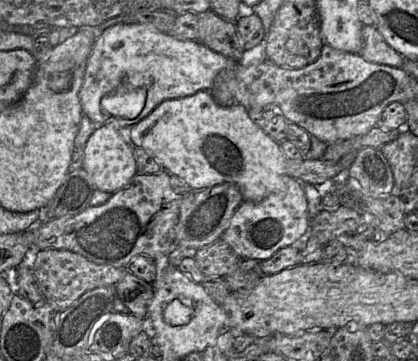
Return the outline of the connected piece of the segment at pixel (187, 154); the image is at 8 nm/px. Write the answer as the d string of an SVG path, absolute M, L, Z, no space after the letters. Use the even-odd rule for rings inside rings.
M210 91L168 99L161 102L150 114L130 127L132 145L151 154L163 170L182 178L192 190L201 190L222 183L233 183L241 191L244 201L258 202L272 193L285 189L283 176L287 175L302 184L321 184L334 179L343 169L337 162L324 159L291 161L287 159L278 142L274 141L249 116L242 105L223 106L216 102Z

